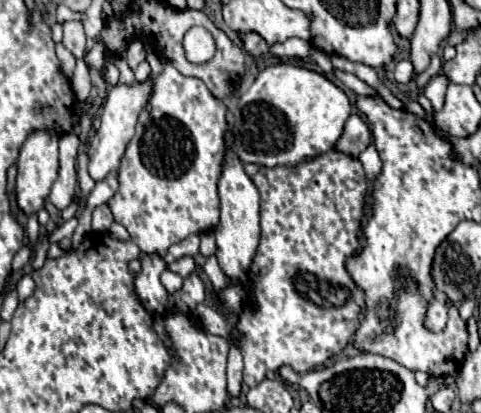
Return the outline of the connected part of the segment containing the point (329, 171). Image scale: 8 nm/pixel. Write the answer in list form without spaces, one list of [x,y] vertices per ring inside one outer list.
[[[335,150],[295,166],[263,166],[253,176],[253,182],[261,192],[261,240],[249,268],[253,310],[251,314],[241,314],[237,322],[241,332],[237,334],[237,342],[244,361],[243,382],[249,388],[263,382],[265,372],[277,372],[283,364],[289,364],[299,374],[309,372],[325,360],[341,354],[355,336],[359,314],[365,308],[365,296],[349,276],[345,260],[359,250],[361,218],[369,188],[361,162]]]

